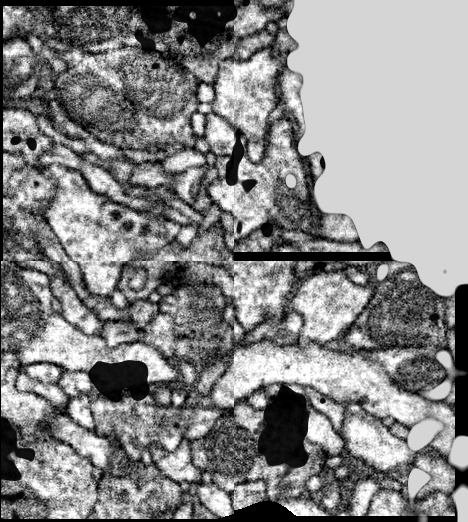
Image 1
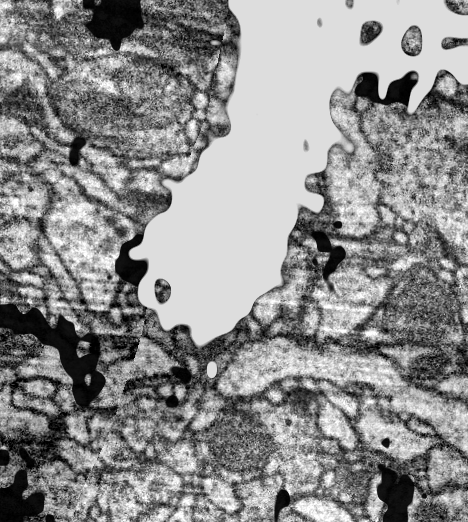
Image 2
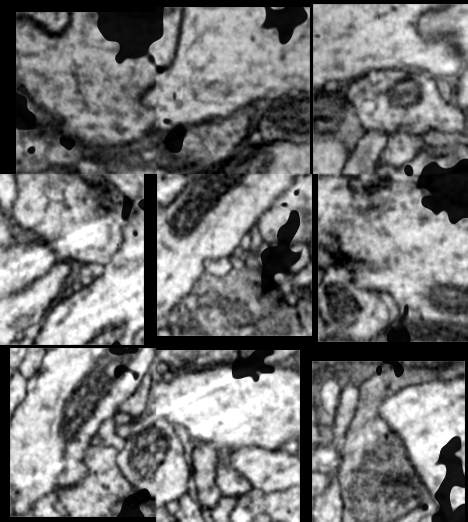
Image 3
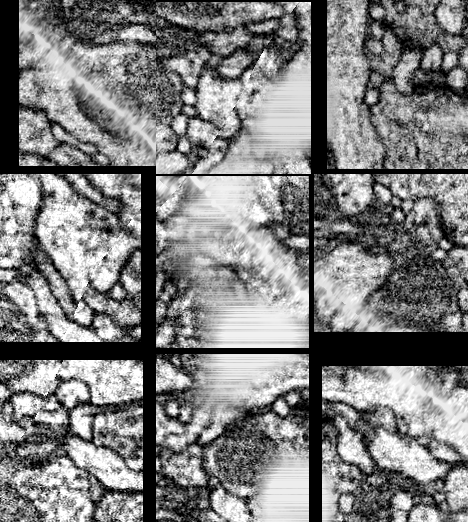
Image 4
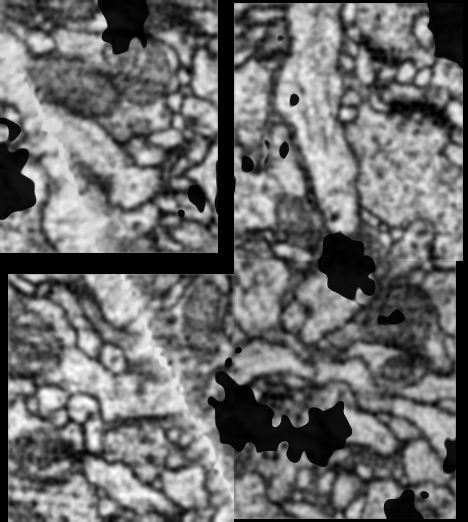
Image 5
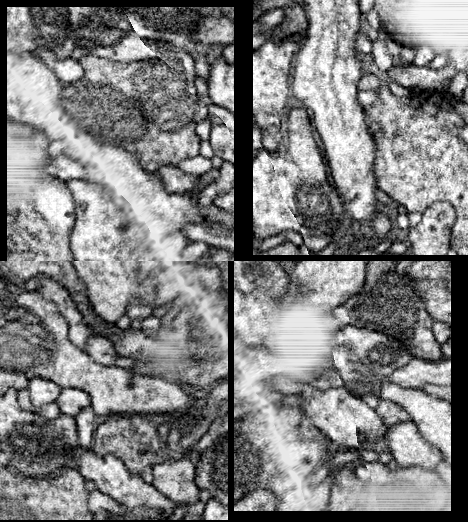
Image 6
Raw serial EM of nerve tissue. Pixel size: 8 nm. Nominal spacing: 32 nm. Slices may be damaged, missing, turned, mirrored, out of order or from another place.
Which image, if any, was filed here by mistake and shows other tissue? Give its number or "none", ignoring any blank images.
3

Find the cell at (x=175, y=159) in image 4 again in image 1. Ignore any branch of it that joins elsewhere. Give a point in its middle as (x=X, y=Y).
(x=174, y=165)

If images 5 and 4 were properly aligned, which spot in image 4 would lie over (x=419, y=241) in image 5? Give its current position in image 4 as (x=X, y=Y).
(x=430, y=215)

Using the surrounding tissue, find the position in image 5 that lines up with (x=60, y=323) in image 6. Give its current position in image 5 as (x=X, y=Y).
(x=69, y=330)

